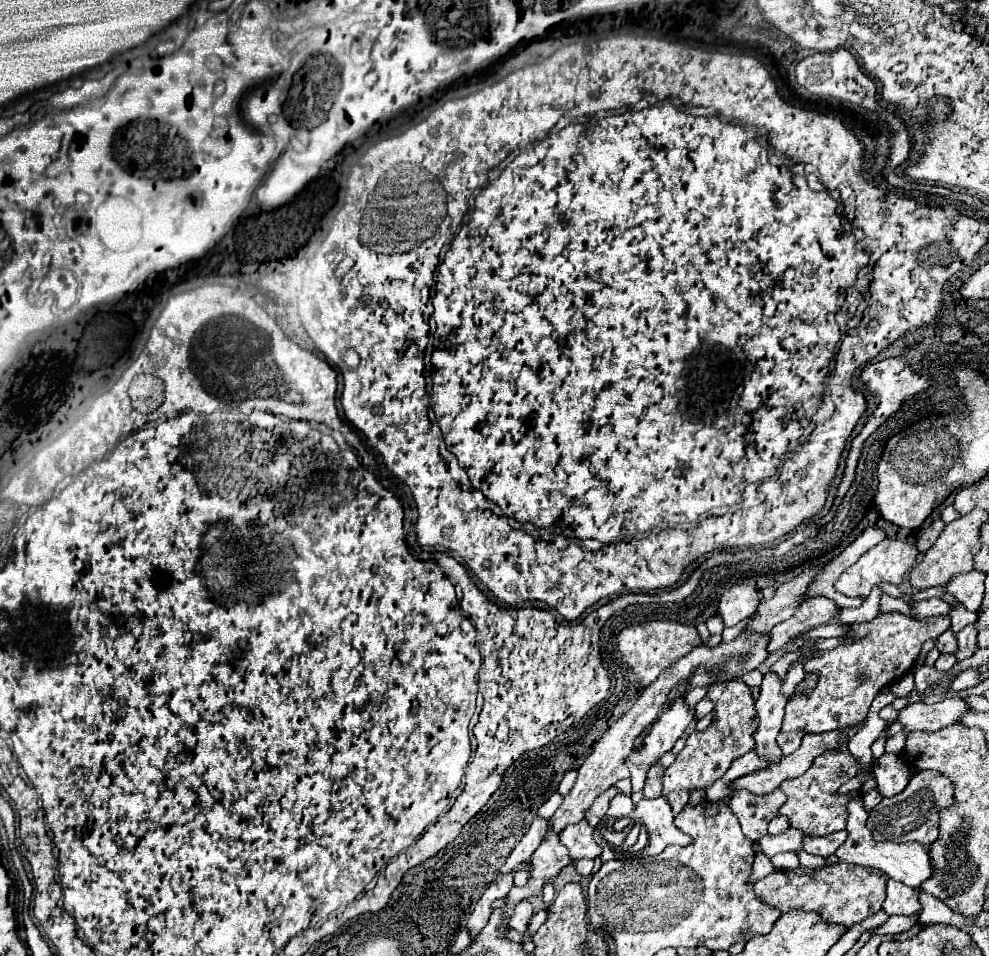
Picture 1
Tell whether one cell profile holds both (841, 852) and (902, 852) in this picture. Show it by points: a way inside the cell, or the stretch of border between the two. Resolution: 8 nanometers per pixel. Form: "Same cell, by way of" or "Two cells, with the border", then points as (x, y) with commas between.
Same cell, by way of (857, 857), (876, 853)

